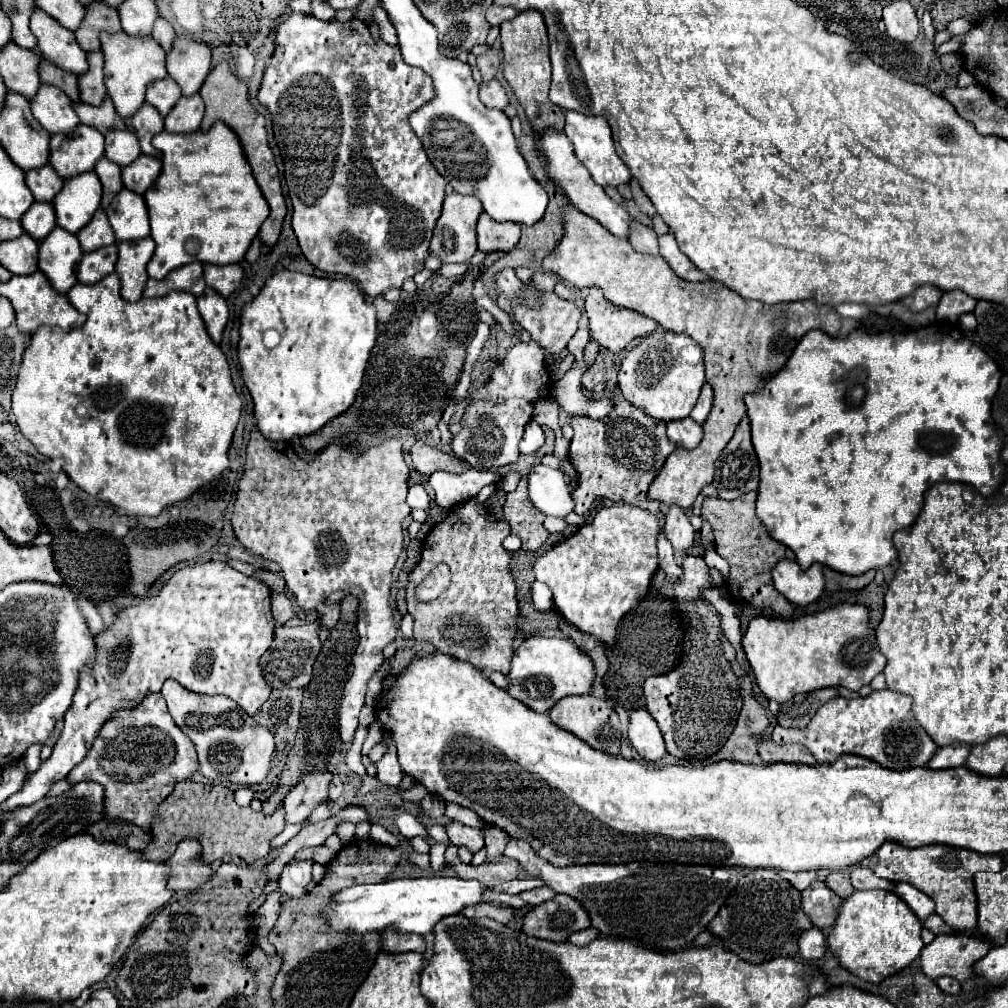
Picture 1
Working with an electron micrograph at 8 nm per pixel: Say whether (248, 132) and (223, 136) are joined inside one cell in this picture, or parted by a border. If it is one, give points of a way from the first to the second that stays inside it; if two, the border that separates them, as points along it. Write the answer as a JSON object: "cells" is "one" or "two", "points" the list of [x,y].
{"cells":"two","points":[[200,129],[209,131],[212,123],[215,123],[217,120],[225,122],[239,137],[253,172]]}

